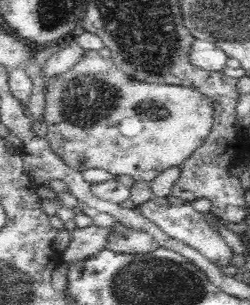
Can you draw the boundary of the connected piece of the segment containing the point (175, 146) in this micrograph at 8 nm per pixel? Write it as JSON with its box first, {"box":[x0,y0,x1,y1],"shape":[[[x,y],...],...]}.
{"box":[42,50,214,182],"shape":[[[87,50],[82,60],[75,65],[70,72],[61,73],[61,75],[49,80],[49,84],[46,86],[45,107],[42,118],[43,121],[47,123],[48,132],[46,138],[47,141],[49,141],[49,147],[69,168],[77,171],[87,170],[88,168],[100,168],[101,170],[110,172],[113,177],[128,174],[136,181],[151,182],[158,174],[167,170],[167,168],[171,168],[172,166],[181,167],[183,162],[185,162],[197,148],[203,146],[213,129],[214,112],[213,101],[197,89],[169,84],[148,84],[133,80],[130,76],[125,75],[125,73],[115,65],[112,59],[99,56],[95,50]]]}

